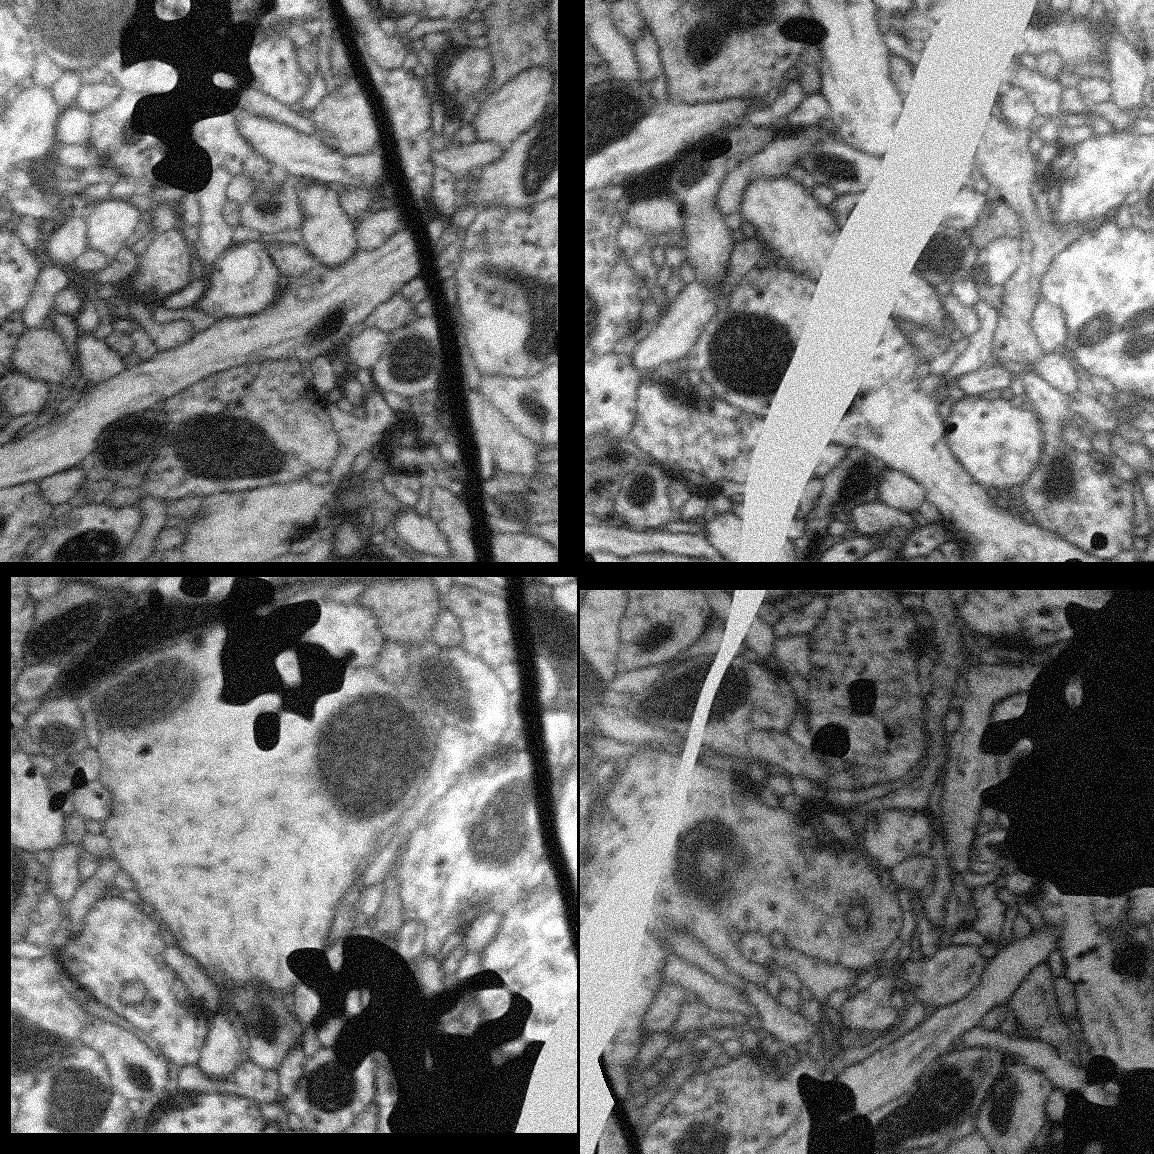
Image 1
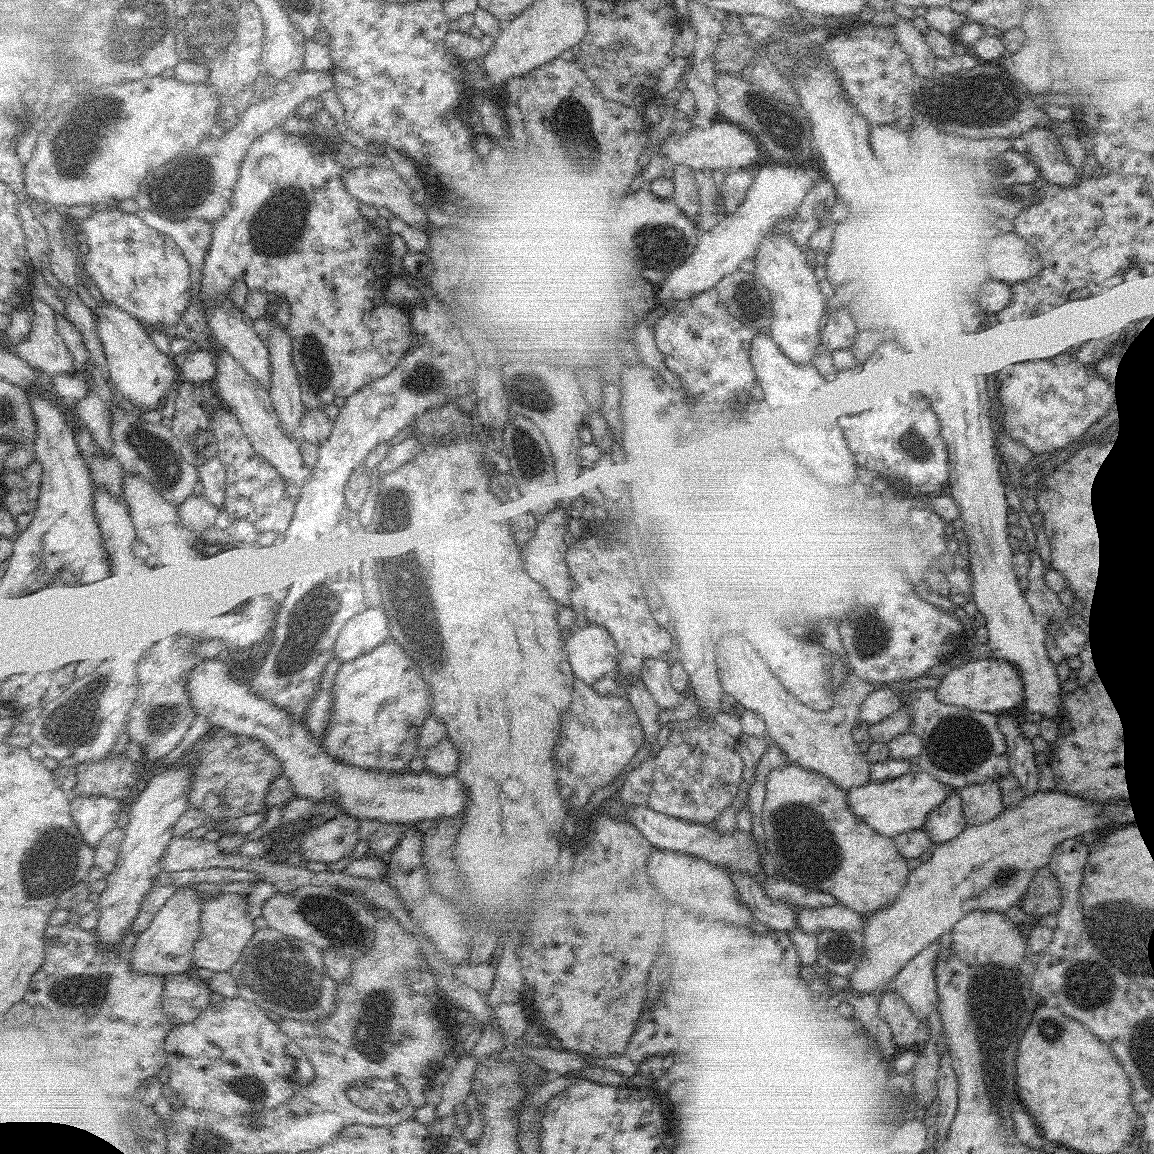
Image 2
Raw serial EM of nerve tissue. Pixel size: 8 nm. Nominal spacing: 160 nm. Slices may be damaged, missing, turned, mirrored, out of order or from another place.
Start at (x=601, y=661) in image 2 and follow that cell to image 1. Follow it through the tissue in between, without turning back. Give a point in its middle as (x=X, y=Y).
(x=734, y=539)

